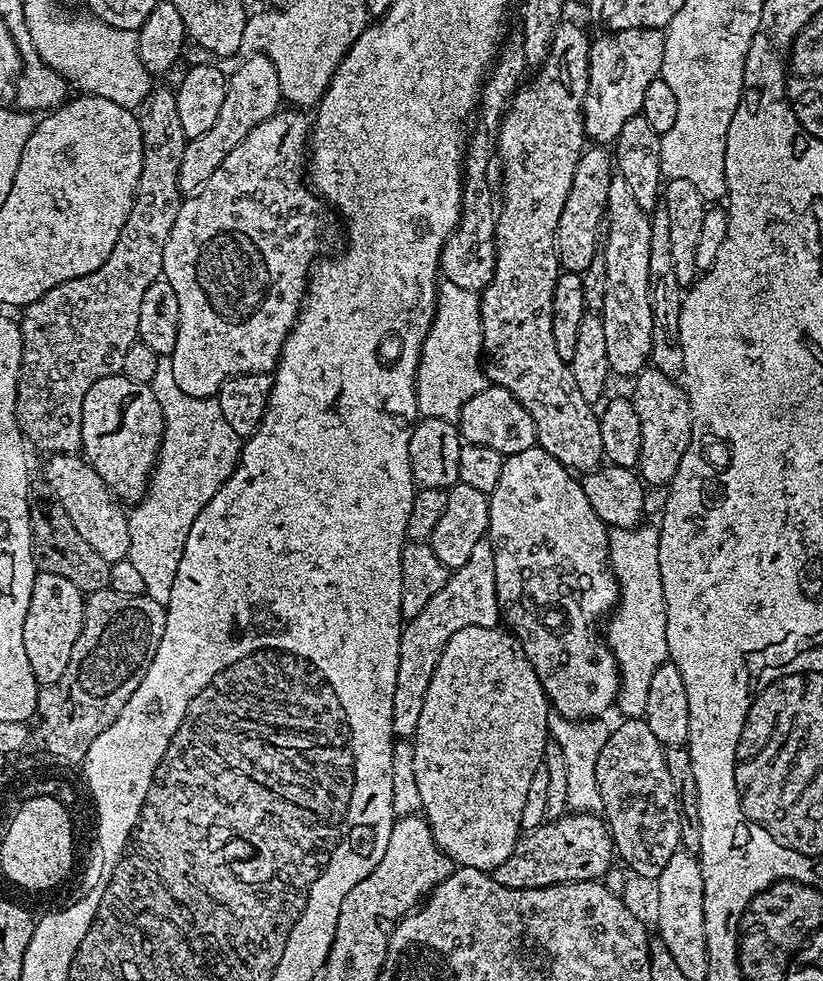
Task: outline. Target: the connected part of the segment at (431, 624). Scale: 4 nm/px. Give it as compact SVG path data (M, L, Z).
M487 539L478 542L470 553L470 562L466 566L455 569L449 575L446 586L422 606L422 614L418 618L407 621L400 629L400 657L398 658L398 674L392 681L392 734L396 738L415 737L418 730L418 717L422 714L422 705L426 703L426 690L430 686L430 678L434 678L434 670L438 666L438 658L442 658L442 650L458 630L467 628L495 628L501 623L498 606L498 582L494 578L494 554L492 545Z

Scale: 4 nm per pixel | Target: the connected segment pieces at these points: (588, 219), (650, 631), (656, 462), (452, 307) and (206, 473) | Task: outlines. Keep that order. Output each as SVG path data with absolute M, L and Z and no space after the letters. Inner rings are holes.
M604 146L585 147L584 153L578 158L578 166L574 166L574 182L570 182L570 194L566 194L562 218L558 218L556 253L563 271L584 274L595 260L597 263L598 241L602 236L602 221L608 211L608 195L613 175L613 153Z
M621 526L608 533L608 563L620 585L620 599L606 624L606 643L620 671L616 704L624 718L643 717L650 681L658 666L668 660L666 598L662 594L662 569L658 566L659 527Z
M651 366L645 367L639 376L635 377L630 393L630 399L634 410L638 410L638 422L642 422L642 450L640 451L640 463L638 475L645 485L663 489L671 484L674 474L678 474L678 465L682 463L682 454L690 446L692 437L692 407L688 401L688 393L683 387L676 385L677 381L666 373L658 371Z
M441 279L434 322L426 334L416 371L416 410L421 417L459 421L462 408L486 386L480 293Z
M161 356L151 386L158 398L158 406L162 406L164 437L160 439L160 454L156 457L156 466L148 482L148 489L133 507L137 508L128 512L130 550L127 560L134 562L135 568L140 571L142 582L146 586L144 595L154 602L167 605L170 589L174 586L174 574L178 574L178 562L182 562L182 550L186 550L186 537L190 534L190 526L194 526L194 518L202 514L202 506L206 506L206 502L210 502L210 498L218 494L220 487L236 469L236 463L240 461L242 437L234 434L230 422L226 422L219 399L194 398L178 390L178 382L174 382L171 356Z

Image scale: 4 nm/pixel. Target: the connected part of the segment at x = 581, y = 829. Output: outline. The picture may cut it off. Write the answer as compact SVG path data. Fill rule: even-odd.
M573 811L541 824L533 832L524 832L516 841L510 858L491 869L490 875L502 886L522 890L573 884L579 880L600 880L607 877L613 867L614 845L608 821L600 814Z

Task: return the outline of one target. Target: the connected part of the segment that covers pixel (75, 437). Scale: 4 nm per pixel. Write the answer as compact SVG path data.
M157 87L153 90L145 98L143 104L140 105L138 119L140 121L140 129L142 130L142 174L138 178L136 197L132 203L132 209L122 226L122 230L118 234L118 242L114 242L114 250L110 250L110 258L106 258L106 262L102 262L102 266L98 266L98 270L94 270L82 278L74 278L70 282L62 282L58 286L54 286L54 290L42 294L42 298L38 298L33 304L29 304L23 309L24 317L19 317L18 320L20 333L22 334L22 362L20 363L18 386L16 387L16 417L18 418L18 426L20 427L20 432L24 435L25 441L31 447L33 444L34 447L41 448L44 454L55 454L58 452L76 454L81 451L82 402L86 398L86 390L90 390L90 386L94 386L94 382L98 382L107 376L115 376L122 370L122 362L126 359L126 350L130 350L130 346L138 338L138 310L142 310L142 294L146 294L150 282L161 279L164 271L164 247L170 238L170 230L174 230L174 218L178 218L178 210L182 203L182 193L178 186L178 166L182 166L182 154L186 150L189 139L182 134L182 121L178 119L176 93L171 87Z

